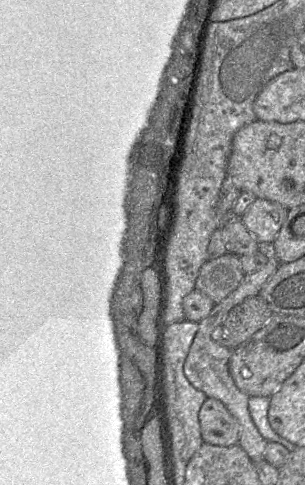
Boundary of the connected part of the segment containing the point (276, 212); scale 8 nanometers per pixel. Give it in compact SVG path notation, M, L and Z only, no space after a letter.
M257 198L240 219L262 247L270 247L287 217L287 212L288 209L277 202Z

